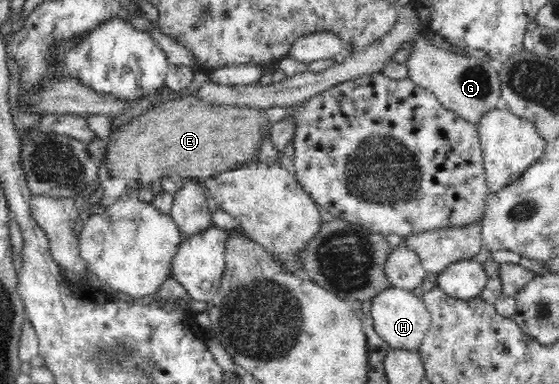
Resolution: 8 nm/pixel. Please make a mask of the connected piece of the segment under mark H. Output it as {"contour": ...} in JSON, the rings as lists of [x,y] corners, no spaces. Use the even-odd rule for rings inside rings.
{"contour":[[[388,287],[373,297],[371,312],[376,333],[394,349],[418,351],[431,326],[431,316],[422,299],[397,287]]]}

